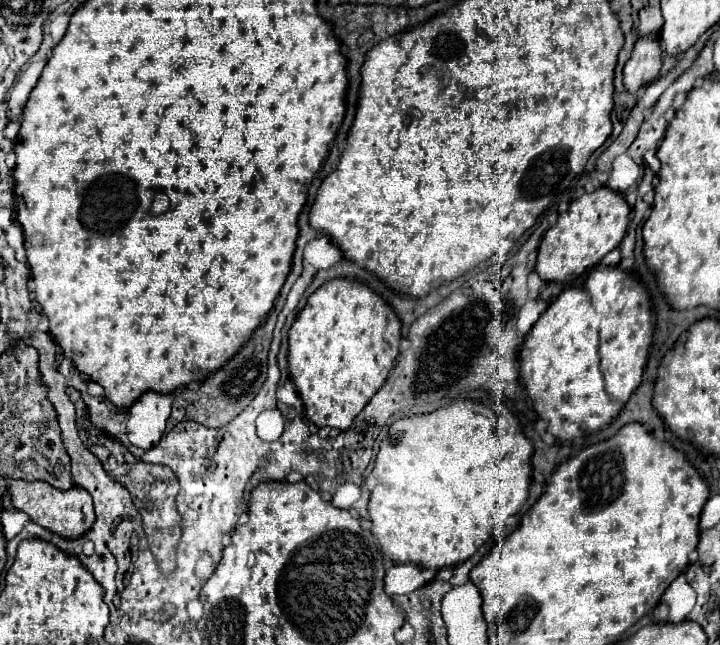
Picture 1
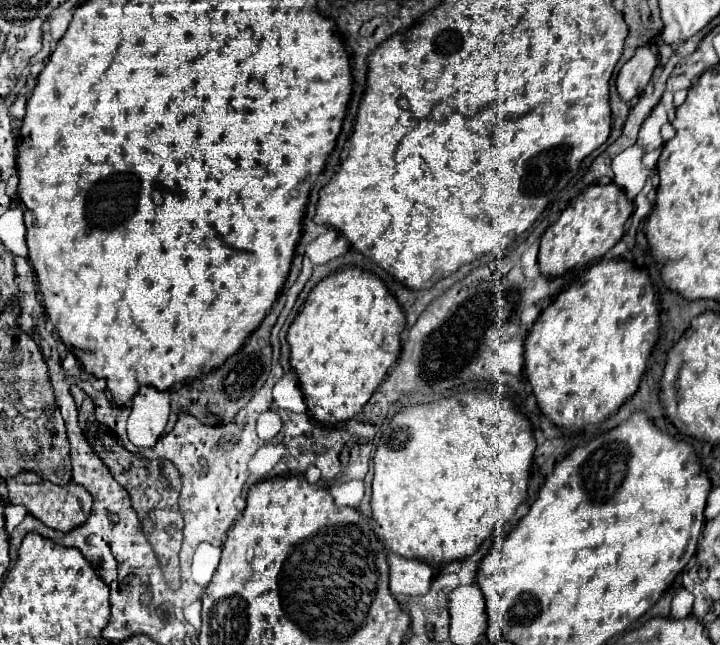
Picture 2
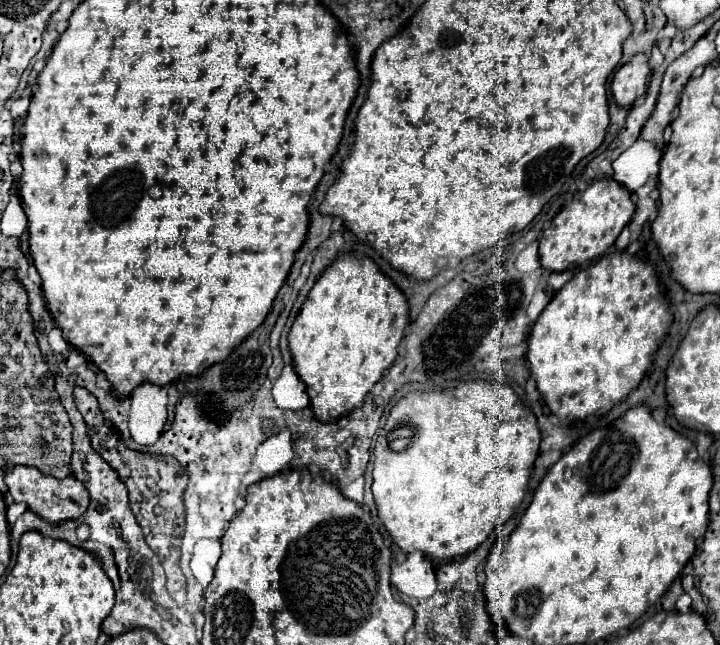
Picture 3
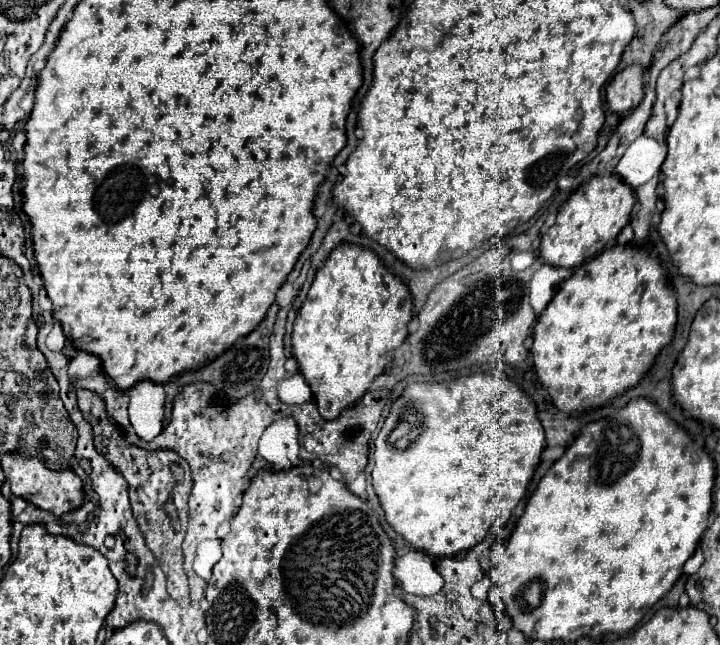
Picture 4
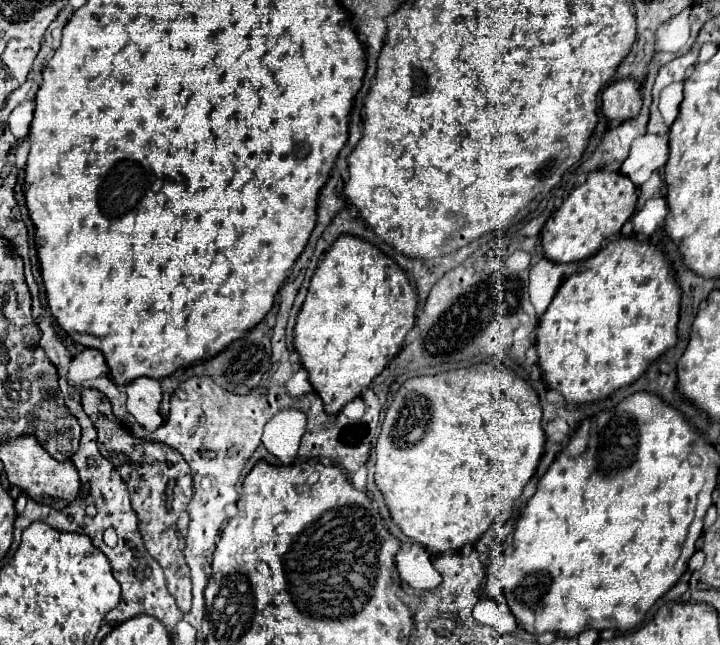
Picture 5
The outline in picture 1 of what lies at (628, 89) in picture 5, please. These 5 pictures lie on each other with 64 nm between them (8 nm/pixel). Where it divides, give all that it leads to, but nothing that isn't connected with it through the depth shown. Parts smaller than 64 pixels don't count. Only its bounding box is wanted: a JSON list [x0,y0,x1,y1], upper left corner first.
[624,36,664,94]

